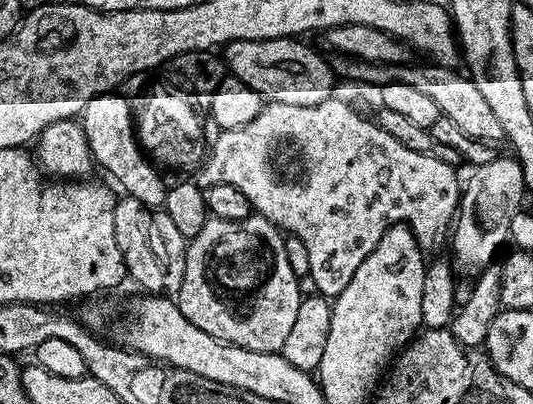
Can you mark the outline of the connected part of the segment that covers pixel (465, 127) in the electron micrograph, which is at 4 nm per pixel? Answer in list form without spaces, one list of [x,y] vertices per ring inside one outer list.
[[[338,56],[333,59],[332,69],[339,79],[347,78],[350,82],[367,82],[374,88],[381,88],[384,84],[399,82],[411,88],[416,88],[421,94],[429,96],[440,108],[442,117],[452,120],[456,128],[460,128],[465,135],[472,136],[481,142],[491,144],[501,143],[505,137],[503,128],[493,115],[492,108],[486,103],[474,80],[463,73],[461,69],[452,66],[425,64],[426,66],[392,66],[384,62],[362,62],[359,58]]]

